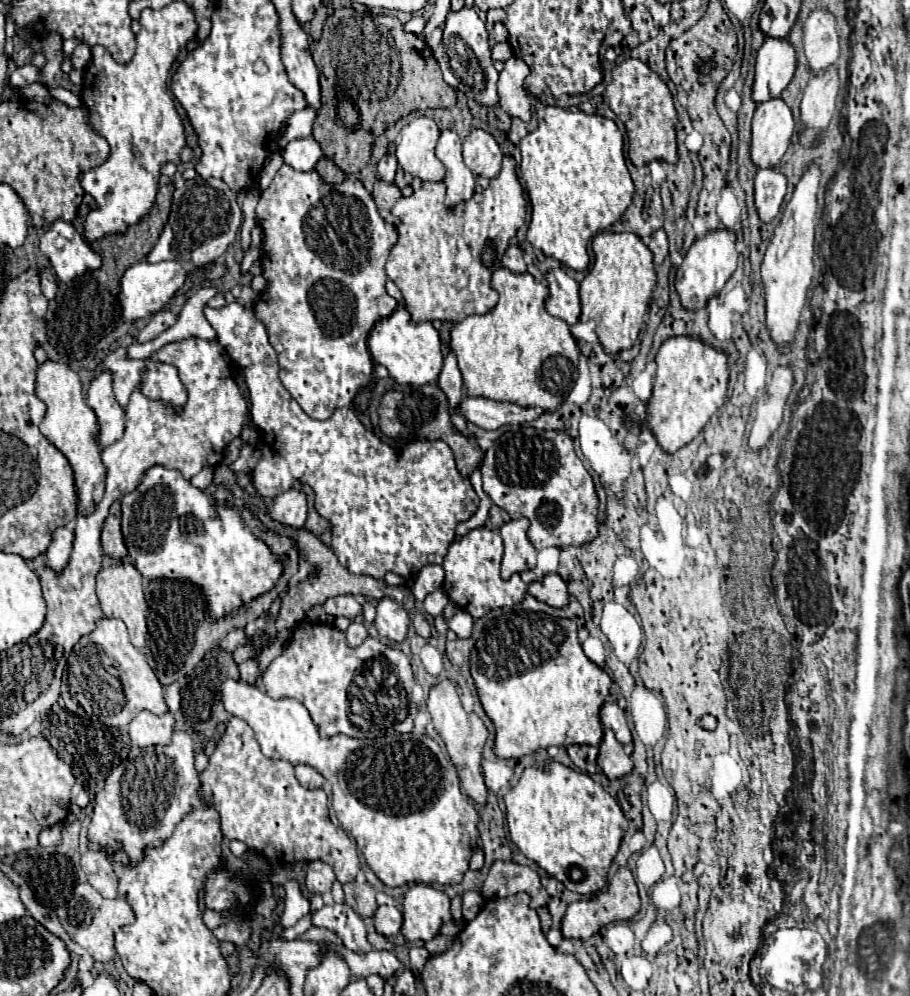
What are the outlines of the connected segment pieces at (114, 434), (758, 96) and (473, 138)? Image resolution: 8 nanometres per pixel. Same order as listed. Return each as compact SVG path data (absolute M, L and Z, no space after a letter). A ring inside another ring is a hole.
M103 371L91 381L87 391L87 405L95 411L99 419L99 441L103 447L115 443L125 433L125 409L113 397L113 377Z
M765 39L757 51L755 81L751 99L759 105L773 97L781 97L795 73L795 49L789 39Z
M473 129L463 141L463 161L475 175L493 179L501 171L503 153L489 133Z

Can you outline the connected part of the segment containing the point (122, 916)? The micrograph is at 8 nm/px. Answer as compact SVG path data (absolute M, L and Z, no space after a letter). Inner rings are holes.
M81 883L75 887L73 899L67 903L67 917L63 919L63 927L75 943L79 943L85 951L89 951L89 955L95 961L107 963L115 957L115 947L113 947L115 929L121 925L129 925L133 921L135 921L135 915L127 901L103 899L99 891L95 891L89 883Z

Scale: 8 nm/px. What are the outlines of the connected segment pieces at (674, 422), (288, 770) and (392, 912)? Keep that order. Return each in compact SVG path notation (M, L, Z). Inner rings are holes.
M671 337L667 339L655 355L655 381L653 395L645 405L645 421L641 423L649 429L659 447L665 453L675 453L687 445L705 427L711 415L723 405L727 391L727 355L711 349L699 339L691 337Z
M231 717L227 723L223 735L219 737L219 743L209 757L207 769L201 773L201 785L199 785L199 795L201 799L217 809L221 815L221 829L223 835L229 839L239 839L245 845L249 845L251 851L257 851L271 863L301 863L301 861L325 861L327 865L333 867L337 881L339 883L349 883L355 881L359 873L359 855L355 849L355 843L349 841L347 833L333 825L327 813L327 795L323 789L307 789L303 787L295 773L293 765L289 761L277 761L277 759L267 759L259 743L255 741L253 729L239 717Z
M381 905L373 915L373 927L377 929L377 933L381 933L385 937L397 935L401 925L403 925L403 917L401 917L401 911L397 907Z

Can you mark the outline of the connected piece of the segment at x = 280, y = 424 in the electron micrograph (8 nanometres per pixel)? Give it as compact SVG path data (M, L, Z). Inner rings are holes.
M229 303L219 311L205 307L205 317L215 329L219 345L243 369L251 399L251 419L263 433L259 443L263 457L251 473L255 491L263 499L275 499L277 495L289 491L295 481L309 485L315 493L317 513L331 523L331 547L339 557L339 563L351 573L383 579L383 575L391 571L405 581L415 581L417 573L425 565L441 565L447 547L455 539L457 525L469 521L479 507L479 495L475 493L471 481L457 471L449 445L443 441L411 439L401 445L401 451L397 451L383 437L365 429L351 407L335 409L325 421L311 419L281 385L277 353L269 345L265 325L257 321L249 307L239 303Z

